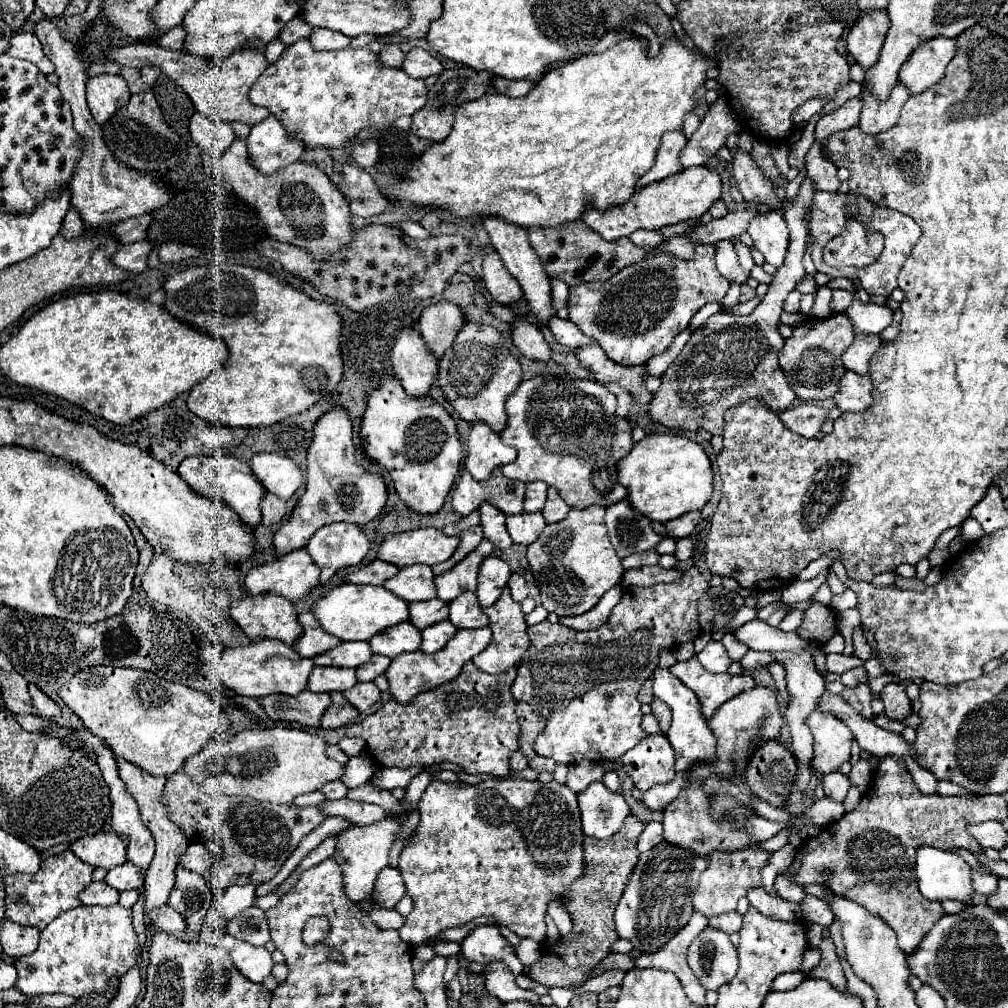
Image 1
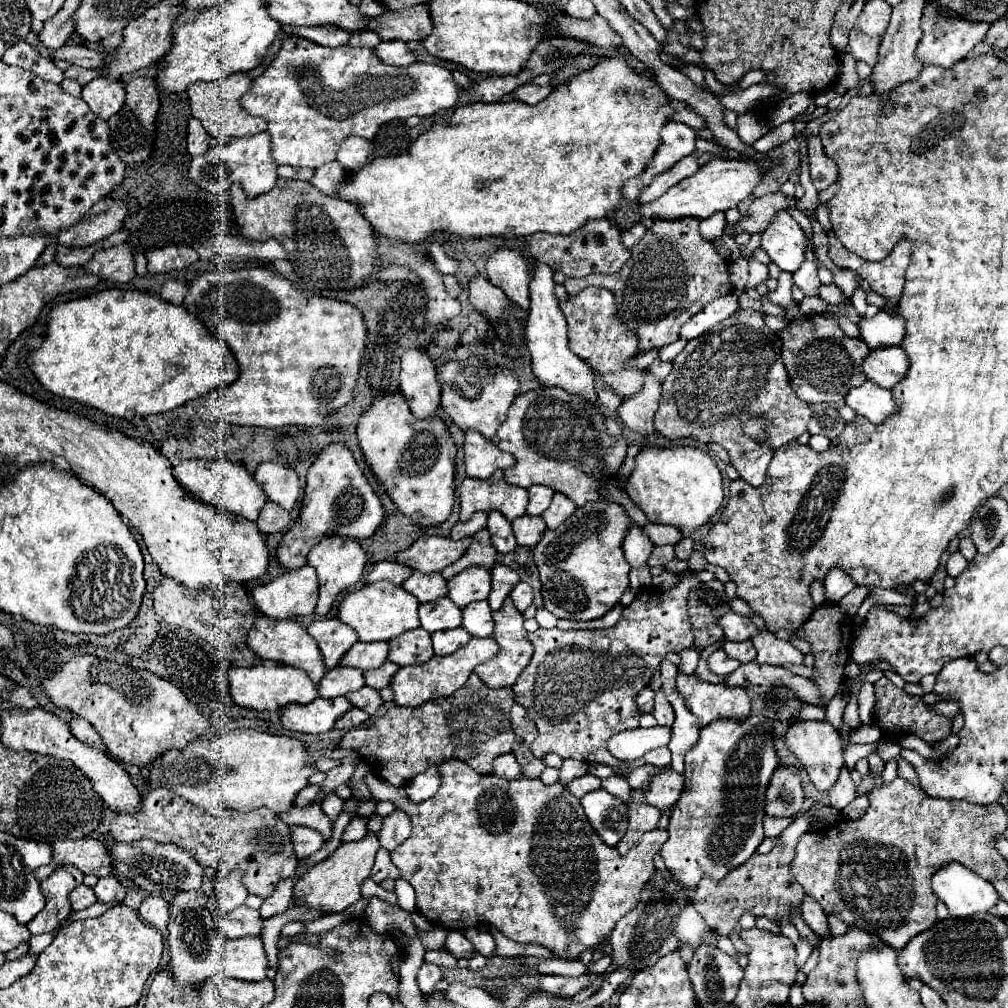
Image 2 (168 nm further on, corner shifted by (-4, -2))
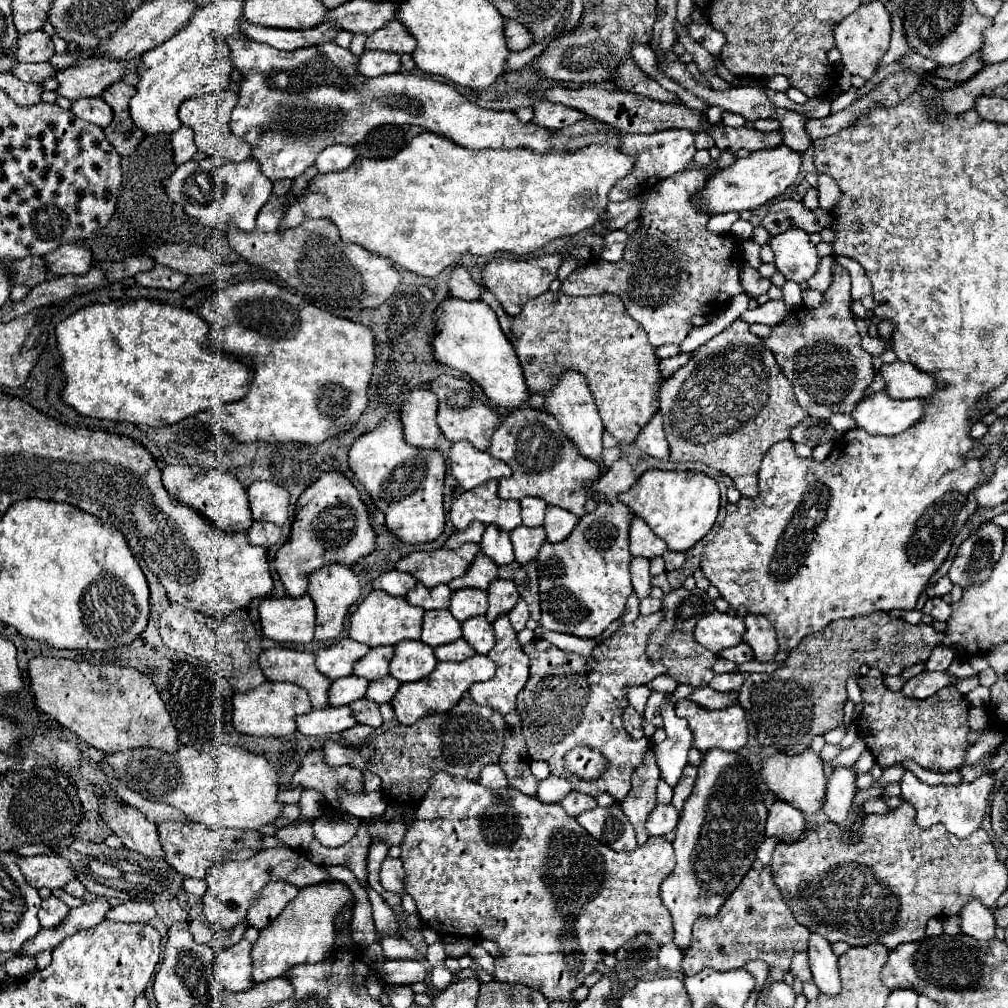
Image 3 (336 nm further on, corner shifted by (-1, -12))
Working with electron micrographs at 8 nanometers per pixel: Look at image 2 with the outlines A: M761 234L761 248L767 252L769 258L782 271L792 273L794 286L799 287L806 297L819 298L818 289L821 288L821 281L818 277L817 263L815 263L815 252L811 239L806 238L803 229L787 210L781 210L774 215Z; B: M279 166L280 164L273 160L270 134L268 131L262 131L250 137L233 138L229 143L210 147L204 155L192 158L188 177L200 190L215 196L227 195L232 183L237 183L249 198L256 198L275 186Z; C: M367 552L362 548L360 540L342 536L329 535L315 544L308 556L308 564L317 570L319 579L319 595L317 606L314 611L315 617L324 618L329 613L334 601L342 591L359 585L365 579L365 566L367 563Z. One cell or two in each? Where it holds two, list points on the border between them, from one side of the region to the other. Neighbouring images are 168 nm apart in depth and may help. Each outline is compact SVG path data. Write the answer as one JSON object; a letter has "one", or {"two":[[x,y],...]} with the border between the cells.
{"A":{"two":[[806,238],[803,261],[794,274]]},"B":"one","C":"one"}

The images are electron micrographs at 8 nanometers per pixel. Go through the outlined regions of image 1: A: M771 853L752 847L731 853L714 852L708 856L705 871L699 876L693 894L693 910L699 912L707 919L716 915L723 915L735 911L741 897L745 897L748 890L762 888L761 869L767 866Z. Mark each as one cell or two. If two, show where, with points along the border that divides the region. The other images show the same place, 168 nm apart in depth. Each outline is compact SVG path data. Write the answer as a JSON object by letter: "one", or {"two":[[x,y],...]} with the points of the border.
{"A":"one"}

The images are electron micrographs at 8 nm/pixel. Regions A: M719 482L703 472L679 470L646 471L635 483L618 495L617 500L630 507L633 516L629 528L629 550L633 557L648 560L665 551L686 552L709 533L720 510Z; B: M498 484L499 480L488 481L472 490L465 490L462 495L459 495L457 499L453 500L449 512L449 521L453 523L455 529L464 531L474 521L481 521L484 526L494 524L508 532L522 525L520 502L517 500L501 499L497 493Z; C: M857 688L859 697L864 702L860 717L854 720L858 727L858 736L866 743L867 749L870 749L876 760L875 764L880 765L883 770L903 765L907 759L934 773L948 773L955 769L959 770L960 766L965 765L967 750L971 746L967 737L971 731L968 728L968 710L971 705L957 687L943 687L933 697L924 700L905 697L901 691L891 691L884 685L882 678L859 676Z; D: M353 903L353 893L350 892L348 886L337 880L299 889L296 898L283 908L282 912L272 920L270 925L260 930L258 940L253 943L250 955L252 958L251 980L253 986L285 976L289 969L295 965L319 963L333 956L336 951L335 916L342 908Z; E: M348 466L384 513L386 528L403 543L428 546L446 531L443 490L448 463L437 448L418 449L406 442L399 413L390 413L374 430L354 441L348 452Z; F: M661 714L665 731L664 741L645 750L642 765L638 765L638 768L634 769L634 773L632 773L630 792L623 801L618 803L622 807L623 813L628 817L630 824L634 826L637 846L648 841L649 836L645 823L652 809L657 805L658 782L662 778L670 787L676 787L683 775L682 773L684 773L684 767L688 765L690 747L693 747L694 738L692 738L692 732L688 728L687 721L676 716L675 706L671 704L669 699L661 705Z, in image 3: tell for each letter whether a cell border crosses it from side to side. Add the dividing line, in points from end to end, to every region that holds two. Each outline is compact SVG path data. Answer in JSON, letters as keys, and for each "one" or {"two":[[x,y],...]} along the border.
{"A":{"two":[[633,515],[639,516],[665,542],[668,550]]},"B":"one","C":"one","D":"one","E":"one","F":{"two":[[652,747],[654,759],[661,777]]}}

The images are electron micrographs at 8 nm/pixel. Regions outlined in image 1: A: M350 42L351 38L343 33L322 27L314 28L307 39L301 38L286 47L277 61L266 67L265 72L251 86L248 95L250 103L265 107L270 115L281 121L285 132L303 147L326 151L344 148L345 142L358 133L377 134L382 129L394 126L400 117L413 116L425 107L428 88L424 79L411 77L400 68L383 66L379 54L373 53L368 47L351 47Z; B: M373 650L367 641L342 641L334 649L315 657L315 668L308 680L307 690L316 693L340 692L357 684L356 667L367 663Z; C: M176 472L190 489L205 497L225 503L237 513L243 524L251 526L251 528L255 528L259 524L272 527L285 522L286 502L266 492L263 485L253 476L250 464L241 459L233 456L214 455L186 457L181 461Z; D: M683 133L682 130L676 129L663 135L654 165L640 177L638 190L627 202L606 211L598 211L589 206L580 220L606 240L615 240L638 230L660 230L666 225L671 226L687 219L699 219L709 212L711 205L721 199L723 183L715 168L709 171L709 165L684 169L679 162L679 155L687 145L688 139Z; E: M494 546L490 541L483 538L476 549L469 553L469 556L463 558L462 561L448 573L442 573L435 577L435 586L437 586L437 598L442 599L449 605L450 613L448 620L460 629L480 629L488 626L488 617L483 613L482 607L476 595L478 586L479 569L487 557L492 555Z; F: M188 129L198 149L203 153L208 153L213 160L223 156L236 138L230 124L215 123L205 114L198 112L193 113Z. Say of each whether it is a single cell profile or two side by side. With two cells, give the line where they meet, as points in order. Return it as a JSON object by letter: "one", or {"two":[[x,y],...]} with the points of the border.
{"A":{"two":[[309,38],[309,41],[317,50],[332,50],[349,46]]},"B":{"two":[[316,666],[332,665],[355,669]]},"C":{"two":[[266,492],[260,501],[262,523]]},"D":{"two":[[683,170],[660,180],[638,188]]},"E":{"two":[[475,592],[463,591],[448,604]]},"F":"one"}

